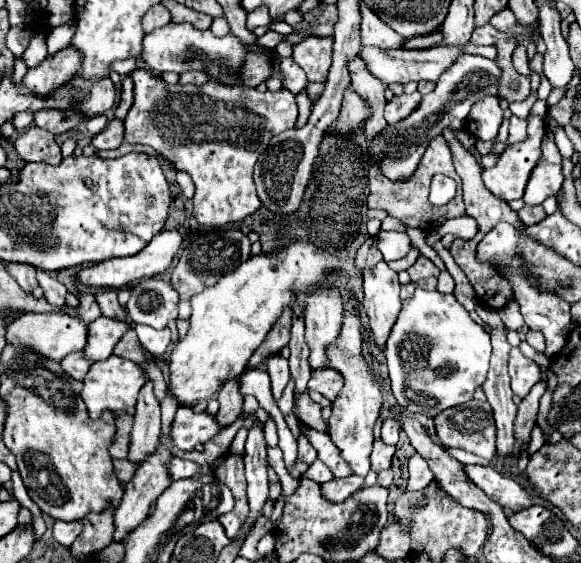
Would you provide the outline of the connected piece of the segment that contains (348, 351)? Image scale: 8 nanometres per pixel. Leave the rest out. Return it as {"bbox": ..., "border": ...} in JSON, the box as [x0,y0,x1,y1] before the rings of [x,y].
{"bbox":[328,315,382,477],"border":[[[346,315],[342,323],[342,331],[338,343],[330,347],[330,367],[340,371],[344,377],[344,389],[338,399],[332,403],[332,417],[328,421],[328,435],[332,443],[338,447],[340,457],[350,465],[354,475],[366,477],[370,471],[370,451],[372,451],[372,429],[382,409],[380,385],[372,379],[370,367],[362,359],[362,335],[360,335],[360,319],[358,315]]]}

